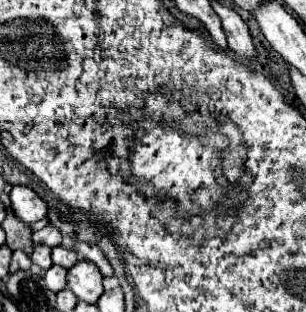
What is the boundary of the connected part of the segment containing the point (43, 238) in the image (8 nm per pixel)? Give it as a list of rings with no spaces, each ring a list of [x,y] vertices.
[[[47,224],[39,232],[33,232],[33,246],[49,246],[49,248],[55,248],[59,244],[61,244],[61,234],[51,224]]]

